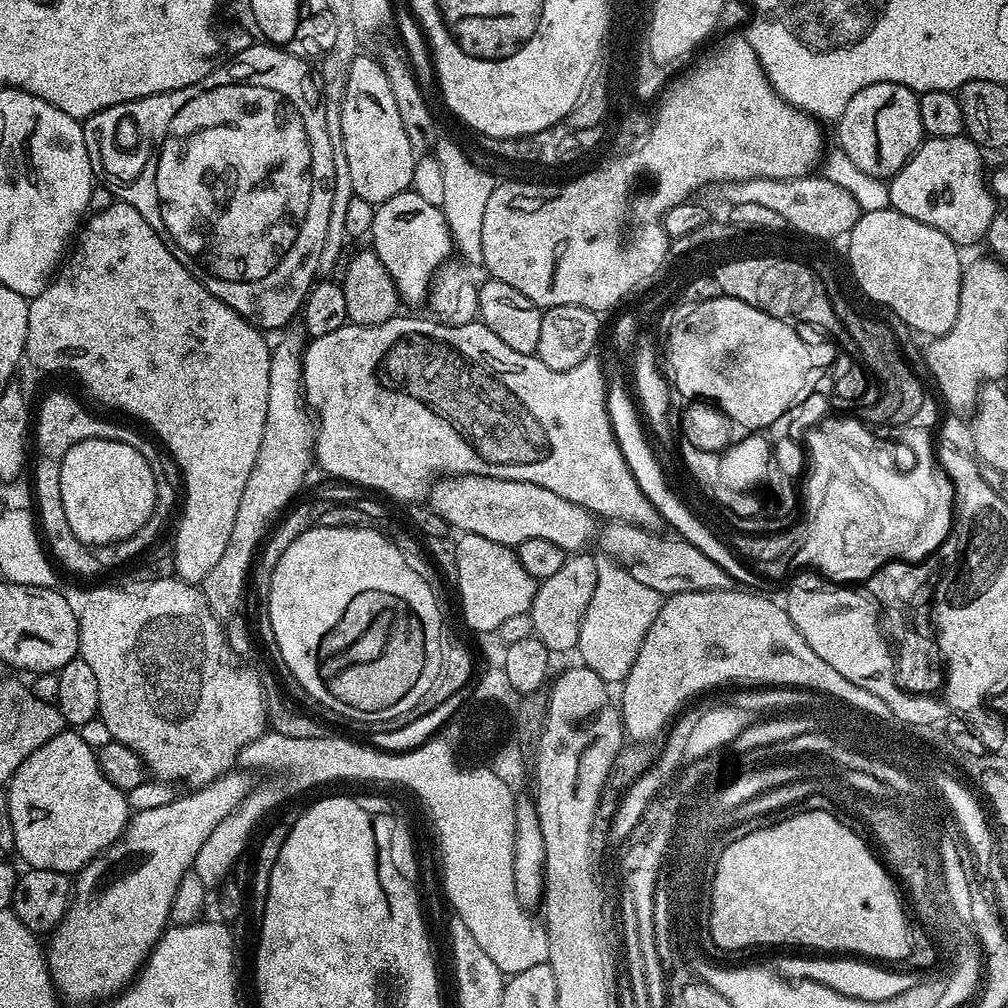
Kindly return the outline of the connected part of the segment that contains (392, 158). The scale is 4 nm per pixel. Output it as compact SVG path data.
M367 54L356 56L354 66L350 66L346 102L342 102L342 146L346 146L355 195L366 202L379 206L413 187L417 153L412 151L406 130L402 130L402 117L398 115L383 63L371 60Z

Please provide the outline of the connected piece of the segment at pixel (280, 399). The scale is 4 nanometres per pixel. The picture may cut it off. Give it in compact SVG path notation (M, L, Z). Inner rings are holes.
M289 329L285 335L287 336L283 338L282 344L274 344L272 348L266 424L263 426L258 458L255 459L254 469L243 488L242 501L234 518L225 553L200 585L209 610L219 620L230 618L239 609L246 578L248 576L249 579L258 549L267 535L270 519L295 496L310 464L312 466L315 431L304 403L301 378L306 340L299 329Z

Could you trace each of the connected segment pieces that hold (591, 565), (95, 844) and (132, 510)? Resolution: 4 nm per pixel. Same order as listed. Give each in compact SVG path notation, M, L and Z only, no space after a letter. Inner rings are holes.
M579 552L569 555L564 562L563 570L552 574L550 578L541 581L532 603L529 616L532 620L532 629L536 637L543 642L550 652L564 652L576 648L578 634L580 633L581 620L585 616L586 606L590 604L594 596L594 589L597 585L596 565L597 559L588 556L589 553Z
M79 731L59 732L50 742L38 746L18 766L6 785L8 793L8 817L12 823L12 833L16 843L14 852L25 860L28 868L54 870L65 874L79 873L95 856L119 840L130 819L128 797L120 791L100 769L96 752L80 737Z
M105 438L83 440L70 446L70 450L66 450L66 458L62 458L60 471L62 506L66 509L70 530L74 530L74 534L78 534L78 538L89 546L103 546L130 538L135 532L142 530L142 526L156 509L156 477L157 473L150 467L148 460L142 458L142 454L134 450L134 446L126 446L126 442Z

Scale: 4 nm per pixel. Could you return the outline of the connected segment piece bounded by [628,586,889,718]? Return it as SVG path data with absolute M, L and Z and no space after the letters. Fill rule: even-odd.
M739 587L730 589L708 589L701 592L677 592L672 597L667 597L663 606L659 610L657 618L654 620L653 626L647 631L646 638L643 639L642 646L639 647L638 657L635 658L634 665L631 666L628 673L632 678L636 678L634 682L638 684L638 680L642 678L644 682L658 682L662 684L662 690L666 692L668 706L683 707L692 699L707 693L709 690L719 689L721 686L787 686L792 688L806 688L802 690L811 690L813 692L824 692L827 696L832 696L835 700L840 700L849 707L860 712L864 712L868 716L884 718L889 715L886 702L882 702L882 698L878 698L878 694L870 694L870 690L862 690L862 686L858 686L854 682L850 682L850 678L845 678L842 674L838 674L838 670L834 670L834 666L830 666L826 662L822 662L822 658L818 658L818 654L814 654L814 650L810 650L810 646L806 646L806 638L802 638L802 634L798 634L798 626L794 626L794 622L790 622L790 614L787 607L783 603L775 604L768 596L760 596L756 590L741 590Z

